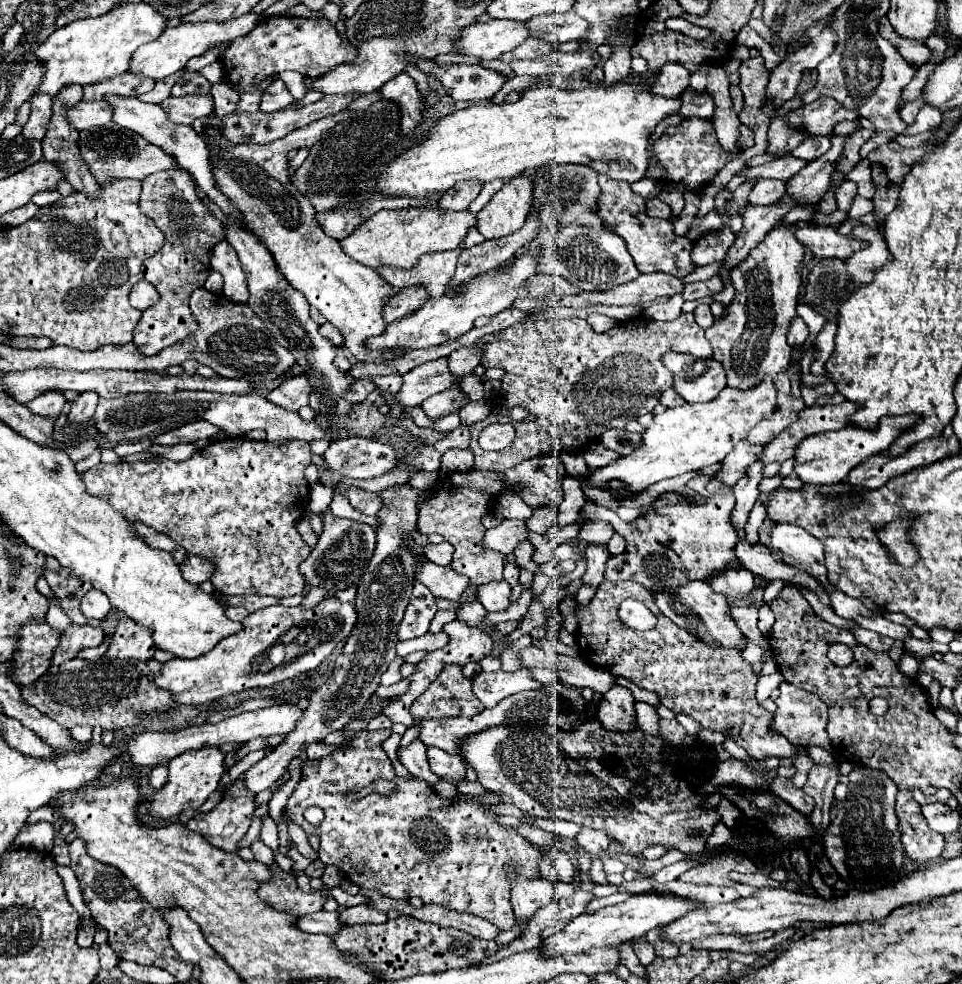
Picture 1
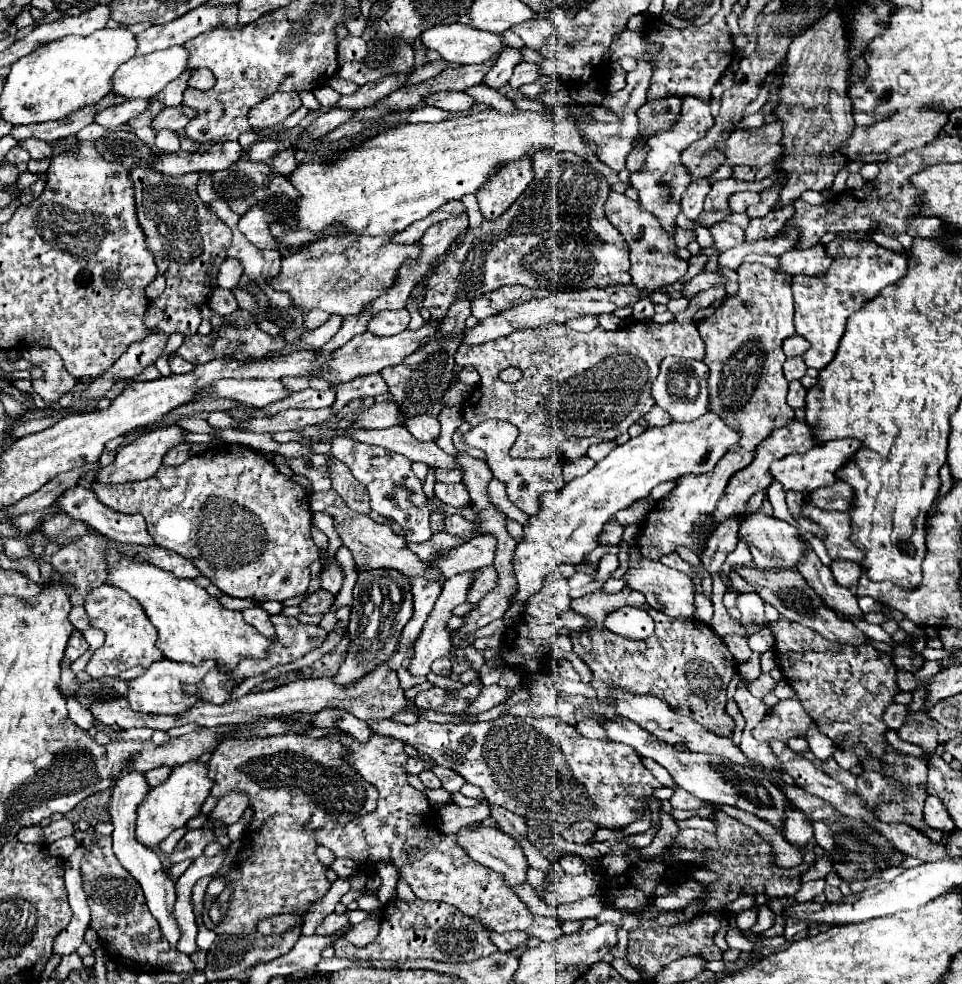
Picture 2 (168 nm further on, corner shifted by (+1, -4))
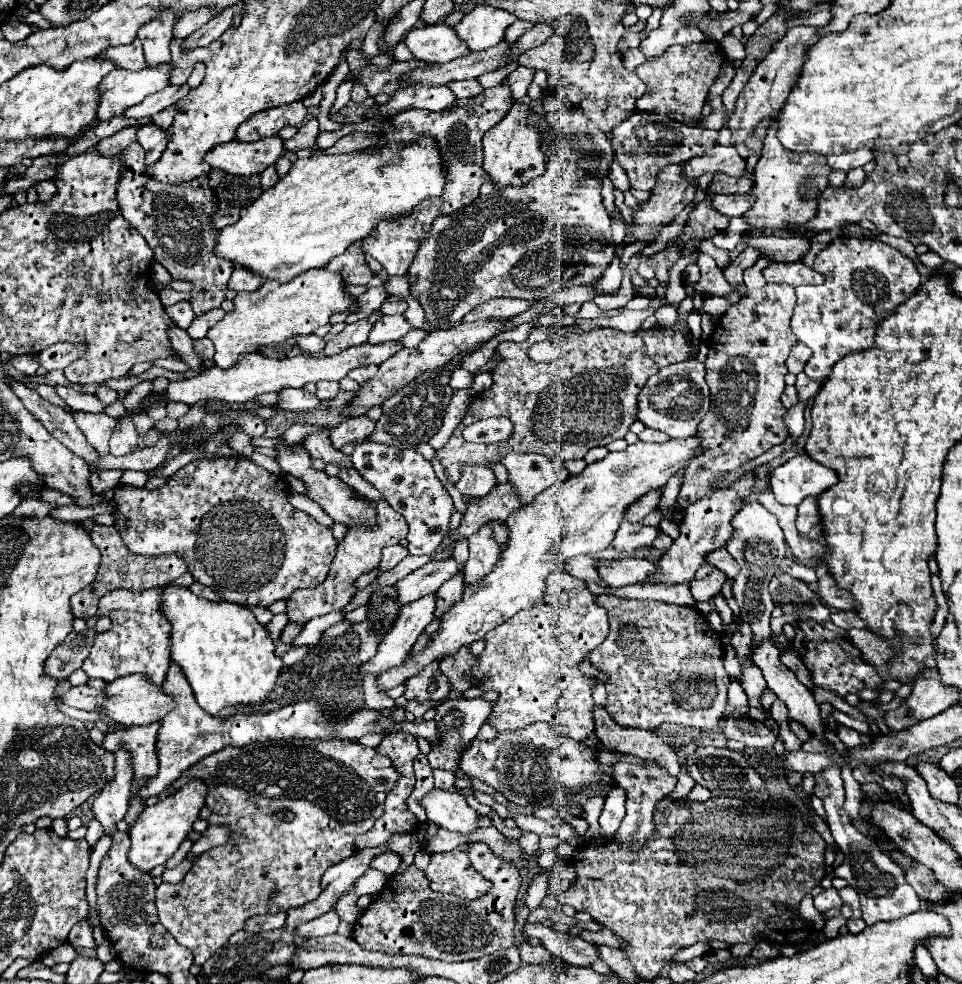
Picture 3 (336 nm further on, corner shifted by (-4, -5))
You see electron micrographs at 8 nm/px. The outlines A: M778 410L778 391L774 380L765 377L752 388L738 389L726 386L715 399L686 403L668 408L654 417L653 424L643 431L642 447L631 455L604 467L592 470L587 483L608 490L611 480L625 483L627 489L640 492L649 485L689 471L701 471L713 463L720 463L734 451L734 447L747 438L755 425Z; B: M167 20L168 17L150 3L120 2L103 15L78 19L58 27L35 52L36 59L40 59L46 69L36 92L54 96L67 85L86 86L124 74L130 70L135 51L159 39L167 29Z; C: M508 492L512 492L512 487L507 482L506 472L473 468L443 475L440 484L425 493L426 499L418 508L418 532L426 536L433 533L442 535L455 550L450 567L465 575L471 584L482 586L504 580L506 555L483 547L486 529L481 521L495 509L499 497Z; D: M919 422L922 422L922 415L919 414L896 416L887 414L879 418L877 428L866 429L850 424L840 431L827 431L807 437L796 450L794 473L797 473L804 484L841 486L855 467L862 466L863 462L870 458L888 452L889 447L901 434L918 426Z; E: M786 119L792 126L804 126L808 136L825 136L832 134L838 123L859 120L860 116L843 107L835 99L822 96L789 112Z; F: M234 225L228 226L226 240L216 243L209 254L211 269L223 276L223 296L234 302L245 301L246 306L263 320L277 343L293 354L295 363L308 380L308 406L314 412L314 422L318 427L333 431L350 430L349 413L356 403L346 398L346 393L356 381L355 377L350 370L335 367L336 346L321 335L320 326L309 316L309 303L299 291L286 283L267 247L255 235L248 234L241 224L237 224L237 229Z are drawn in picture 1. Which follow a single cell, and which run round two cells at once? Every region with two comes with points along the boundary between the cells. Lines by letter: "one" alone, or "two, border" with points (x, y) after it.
A: one
B: one
C: one
D: one
E: one
F: two, border (226, 239), (236, 252), (244, 273), (248, 292), (245, 301)

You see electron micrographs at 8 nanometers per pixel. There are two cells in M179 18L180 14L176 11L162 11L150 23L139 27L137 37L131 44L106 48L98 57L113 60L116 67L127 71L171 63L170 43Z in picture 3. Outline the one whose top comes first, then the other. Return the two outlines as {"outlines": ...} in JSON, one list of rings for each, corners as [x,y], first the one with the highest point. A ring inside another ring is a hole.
{"outlines":[[[[166,10],[152,19],[150,23],[142,24],[137,31],[137,38],[143,46],[146,67],[158,67],[164,63],[171,63],[170,43],[173,30],[180,14]]],[[[137,37],[131,44],[106,48],[105,51],[99,53],[98,57],[113,60],[116,67],[127,71],[138,71],[146,68],[143,46]]]]}

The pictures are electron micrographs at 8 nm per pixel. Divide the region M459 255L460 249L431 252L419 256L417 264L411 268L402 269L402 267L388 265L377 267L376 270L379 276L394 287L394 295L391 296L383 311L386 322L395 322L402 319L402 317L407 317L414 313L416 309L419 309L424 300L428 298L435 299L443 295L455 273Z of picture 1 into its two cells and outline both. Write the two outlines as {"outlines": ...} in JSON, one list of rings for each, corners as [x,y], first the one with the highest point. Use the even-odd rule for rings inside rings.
{"outlines":[[[[460,249],[431,252],[419,256],[411,268],[380,265],[377,273],[394,287],[394,294],[411,285],[423,285],[430,298],[437,298],[447,290],[456,270]]],[[[411,285],[403,288],[399,293],[391,296],[388,305],[384,307],[384,319],[386,322],[395,322],[402,317],[407,317],[421,307],[424,300],[427,300],[429,294],[427,288],[423,285]]]]}

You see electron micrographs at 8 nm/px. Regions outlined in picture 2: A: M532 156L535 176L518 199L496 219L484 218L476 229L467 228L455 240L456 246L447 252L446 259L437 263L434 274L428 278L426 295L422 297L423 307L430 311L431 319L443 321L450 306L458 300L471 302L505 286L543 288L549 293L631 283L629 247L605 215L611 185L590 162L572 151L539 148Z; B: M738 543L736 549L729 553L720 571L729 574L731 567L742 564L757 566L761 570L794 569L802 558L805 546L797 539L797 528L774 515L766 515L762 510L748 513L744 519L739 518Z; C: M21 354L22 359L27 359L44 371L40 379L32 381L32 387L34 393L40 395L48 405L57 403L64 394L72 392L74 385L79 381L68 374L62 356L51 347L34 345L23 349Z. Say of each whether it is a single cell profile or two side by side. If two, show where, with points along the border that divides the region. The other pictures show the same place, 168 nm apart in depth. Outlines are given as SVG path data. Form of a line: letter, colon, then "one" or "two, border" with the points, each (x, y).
A: one
B: two, border (739, 539), (741, 538), (747, 544), (753, 565)
C: one

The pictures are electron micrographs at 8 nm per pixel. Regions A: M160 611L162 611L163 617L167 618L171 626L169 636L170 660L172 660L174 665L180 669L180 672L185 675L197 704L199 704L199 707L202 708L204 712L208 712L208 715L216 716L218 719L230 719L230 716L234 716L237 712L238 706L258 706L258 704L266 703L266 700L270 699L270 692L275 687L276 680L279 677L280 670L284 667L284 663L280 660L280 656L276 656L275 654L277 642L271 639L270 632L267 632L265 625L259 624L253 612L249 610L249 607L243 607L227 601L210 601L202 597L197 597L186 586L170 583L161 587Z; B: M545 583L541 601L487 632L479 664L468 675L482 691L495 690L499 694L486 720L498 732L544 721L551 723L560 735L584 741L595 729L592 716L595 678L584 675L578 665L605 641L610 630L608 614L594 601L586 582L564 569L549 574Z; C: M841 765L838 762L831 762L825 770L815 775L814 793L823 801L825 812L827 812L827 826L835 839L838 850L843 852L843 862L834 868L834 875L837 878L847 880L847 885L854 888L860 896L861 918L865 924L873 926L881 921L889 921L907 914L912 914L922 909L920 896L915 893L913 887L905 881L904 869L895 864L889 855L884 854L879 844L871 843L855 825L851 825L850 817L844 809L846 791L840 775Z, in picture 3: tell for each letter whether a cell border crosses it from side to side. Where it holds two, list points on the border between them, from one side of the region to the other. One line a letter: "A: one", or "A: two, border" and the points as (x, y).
A: one
B: one
C: one

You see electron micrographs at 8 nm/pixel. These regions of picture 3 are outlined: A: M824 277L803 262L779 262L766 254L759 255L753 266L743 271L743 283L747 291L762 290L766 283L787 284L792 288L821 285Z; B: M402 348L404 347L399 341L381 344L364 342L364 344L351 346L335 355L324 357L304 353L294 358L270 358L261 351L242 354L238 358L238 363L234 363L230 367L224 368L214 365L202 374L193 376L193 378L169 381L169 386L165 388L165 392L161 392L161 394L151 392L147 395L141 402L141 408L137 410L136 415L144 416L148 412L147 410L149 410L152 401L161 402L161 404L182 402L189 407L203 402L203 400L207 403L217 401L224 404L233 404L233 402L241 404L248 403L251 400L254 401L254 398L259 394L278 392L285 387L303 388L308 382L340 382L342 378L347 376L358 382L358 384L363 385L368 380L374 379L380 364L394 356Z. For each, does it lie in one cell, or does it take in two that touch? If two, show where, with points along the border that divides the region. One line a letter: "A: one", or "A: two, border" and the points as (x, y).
A: two, border (774, 263), (768, 264), (761, 271), (766, 282)
B: two, border (377, 367), (374, 364), (365, 364), (355, 367), (348, 375)

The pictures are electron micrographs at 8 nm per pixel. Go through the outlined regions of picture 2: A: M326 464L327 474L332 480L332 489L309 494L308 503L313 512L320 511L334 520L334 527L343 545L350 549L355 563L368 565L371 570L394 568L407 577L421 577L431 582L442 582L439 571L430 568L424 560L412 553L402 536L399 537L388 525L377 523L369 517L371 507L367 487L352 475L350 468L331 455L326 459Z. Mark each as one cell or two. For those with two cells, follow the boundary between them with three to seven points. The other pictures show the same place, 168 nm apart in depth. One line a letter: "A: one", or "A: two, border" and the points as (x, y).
A: two, border (333, 488), (351, 508), (367, 514)

